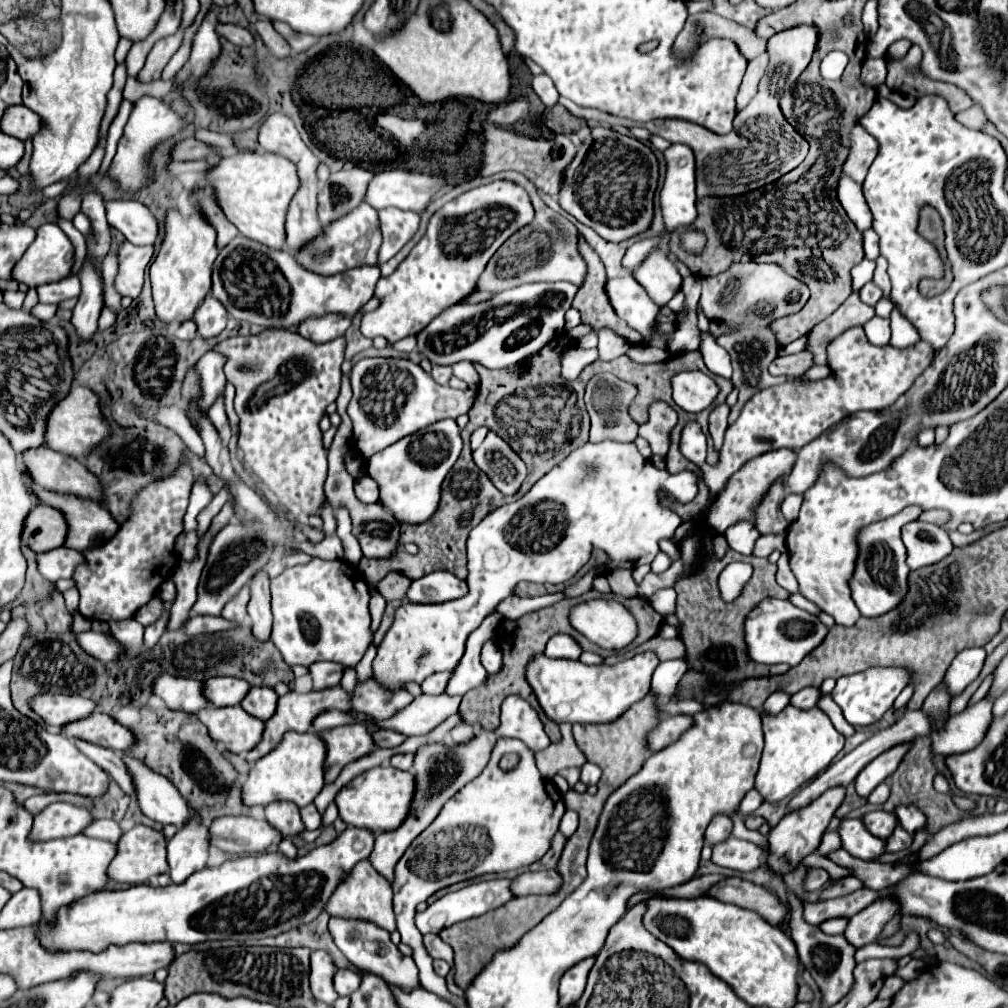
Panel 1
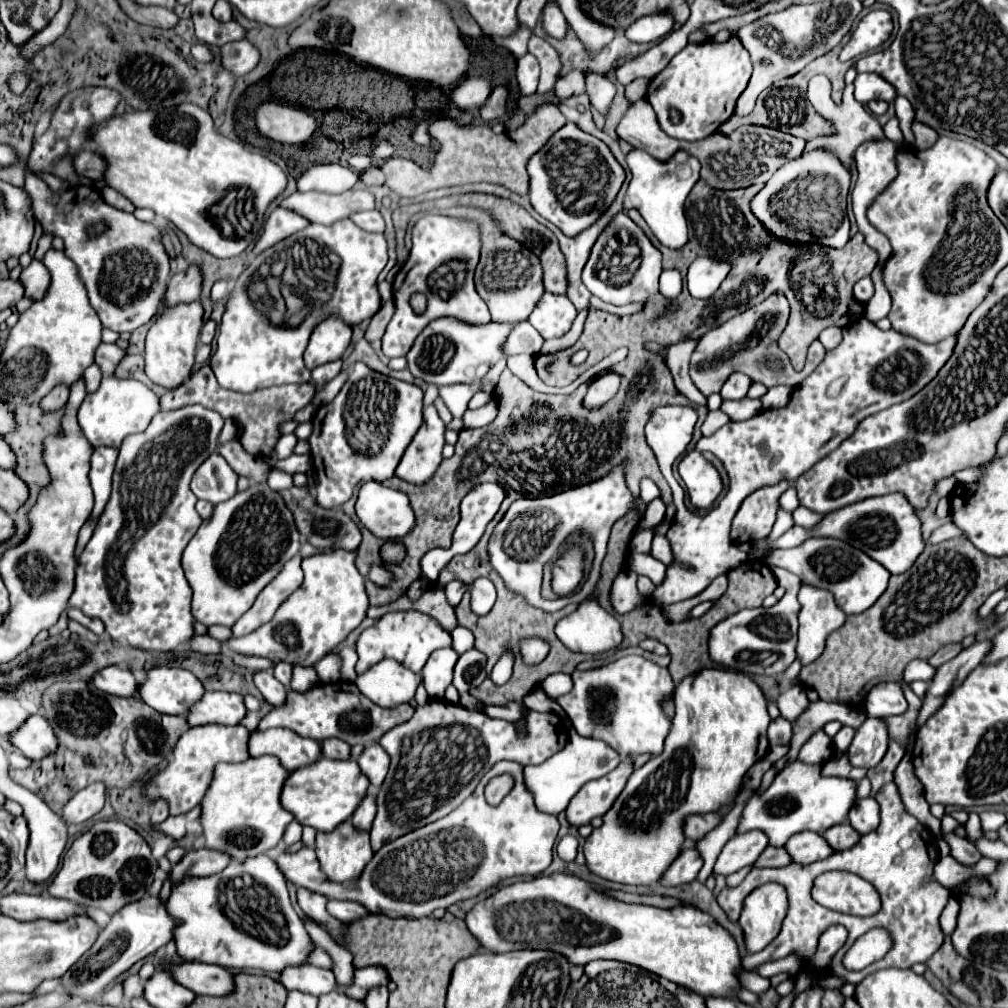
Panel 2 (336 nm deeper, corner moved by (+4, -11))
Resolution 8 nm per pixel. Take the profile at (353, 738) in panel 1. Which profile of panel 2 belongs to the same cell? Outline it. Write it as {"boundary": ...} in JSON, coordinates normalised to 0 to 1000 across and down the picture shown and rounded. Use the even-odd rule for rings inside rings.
{"boundary":[[[251,723],[245,737],[245,747],[249,751],[263,747],[273,749],[285,765],[307,759],[318,751],[314,735],[301,733],[289,723]]]}

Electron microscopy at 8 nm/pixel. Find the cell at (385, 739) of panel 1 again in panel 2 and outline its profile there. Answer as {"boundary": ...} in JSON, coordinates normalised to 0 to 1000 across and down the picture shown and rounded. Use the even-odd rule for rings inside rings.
{"boundary":[[[326,731],[318,735],[318,747],[320,751],[326,753],[346,753],[346,739],[340,739],[340,735],[336,735],[334,731]]]}

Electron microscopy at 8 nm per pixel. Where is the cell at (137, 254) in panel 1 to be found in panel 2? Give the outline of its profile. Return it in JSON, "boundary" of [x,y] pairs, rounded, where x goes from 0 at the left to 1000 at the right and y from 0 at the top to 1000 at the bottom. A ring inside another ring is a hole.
{"boundary":[[[27,172],[25,189],[43,231],[64,239],[66,255],[78,265],[88,301],[98,313],[100,322],[116,330],[130,330],[144,322],[156,311],[168,279],[168,253],[158,227],[152,221],[142,221],[134,217],[134,213],[106,203],[98,188],[90,184],[74,184],[66,189],[53,191],[43,178]],[[100,219],[106,219],[106,229],[94,237],[86,235],[84,225]]]}

